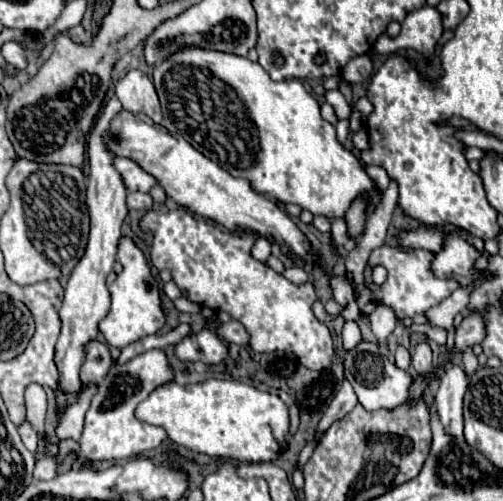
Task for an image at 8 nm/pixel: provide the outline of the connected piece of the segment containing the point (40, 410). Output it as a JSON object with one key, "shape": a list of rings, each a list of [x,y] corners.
{"shape":[[[31,383],[25,391],[25,405],[27,405],[27,421],[35,427],[35,431],[43,433],[45,413],[47,413],[47,395],[41,385]]]}

